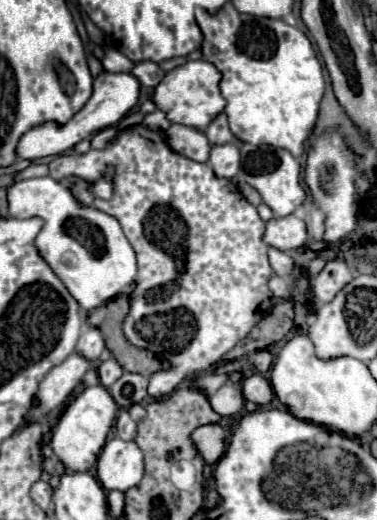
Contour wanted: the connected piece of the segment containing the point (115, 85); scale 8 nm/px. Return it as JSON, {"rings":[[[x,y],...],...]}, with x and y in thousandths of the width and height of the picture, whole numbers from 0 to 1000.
{"rings":[[[279,137],[252,152],[241,190],[225,198],[225,206],[210,217],[199,217],[188,233],[178,233],[172,240],[119,237],[119,240],[103,240],[72,252],[45,279],[45,298],[56,306],[114,306],[130,298],[156,298],[188,287],[194,279],[204,279],[210,271],[236,267],[257,252],[284,248],[305,240],[310,233],[321,233],[347,213],[347,206],[363,198],[363,190],[369,190],[369,156],[347,140],[284,140]]]}

